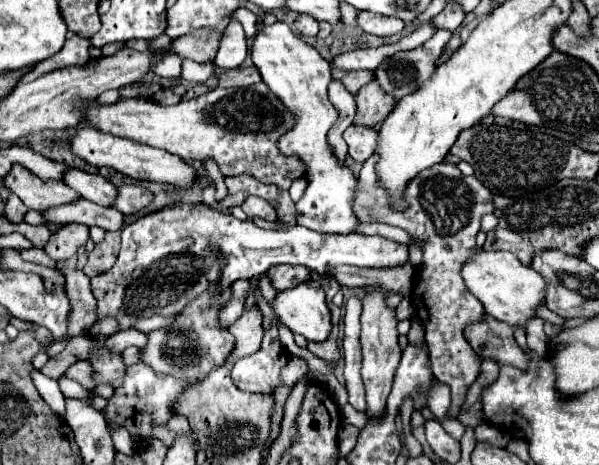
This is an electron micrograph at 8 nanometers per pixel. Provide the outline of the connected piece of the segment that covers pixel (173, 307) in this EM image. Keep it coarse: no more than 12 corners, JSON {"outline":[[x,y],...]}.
{"outline":[[176,203],[122,229],[98,321],[176,315],[290,263],[392,267],[380,235],[258,227]]}

